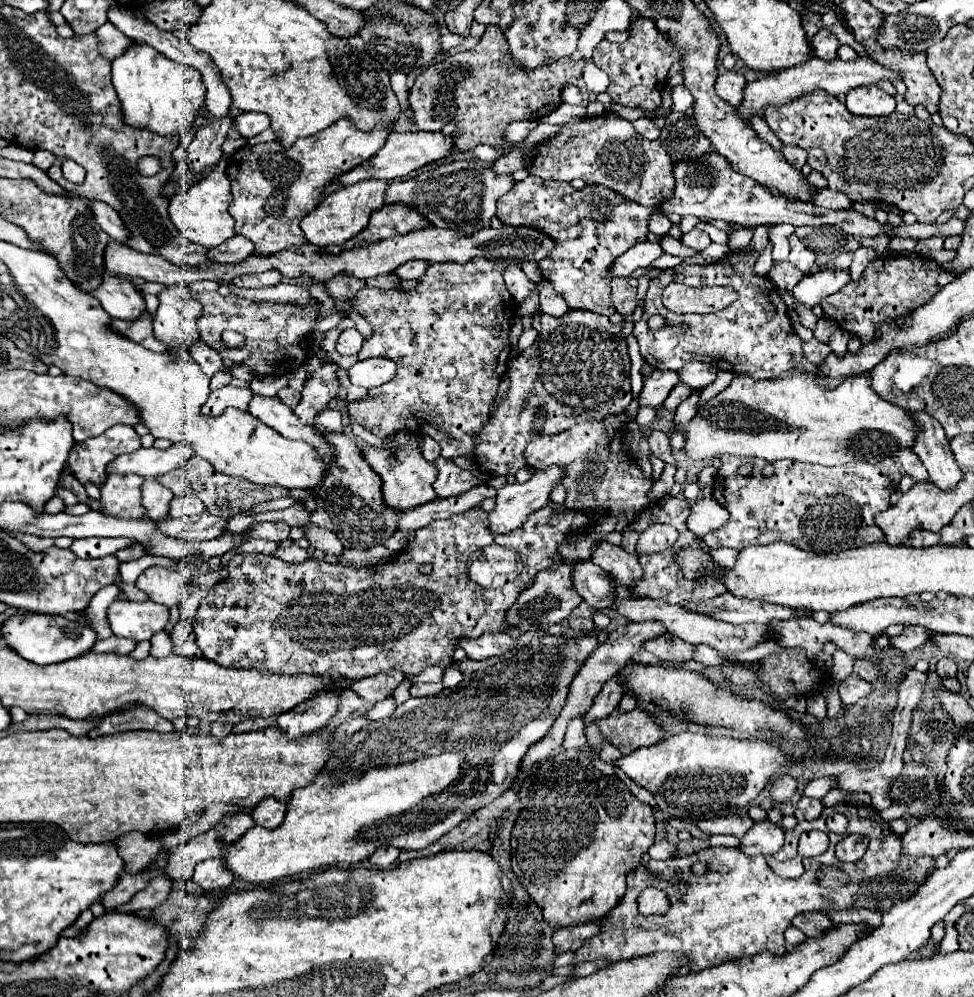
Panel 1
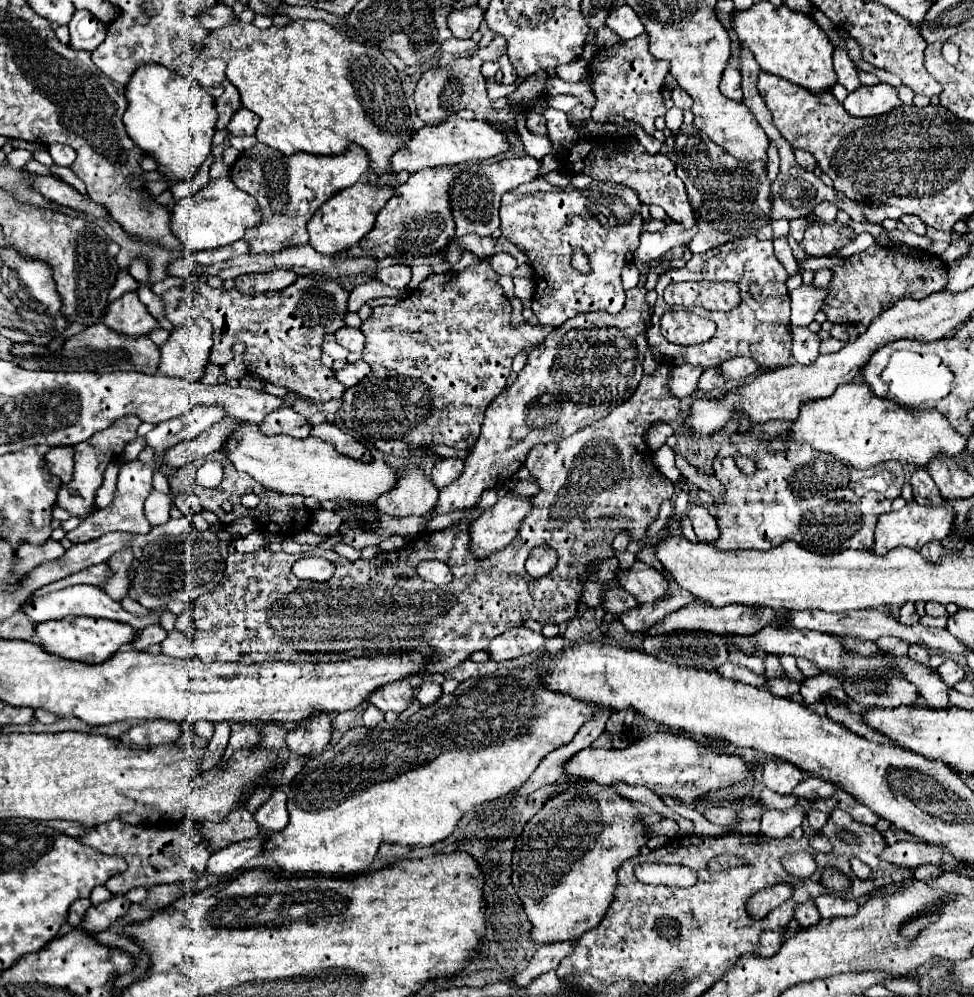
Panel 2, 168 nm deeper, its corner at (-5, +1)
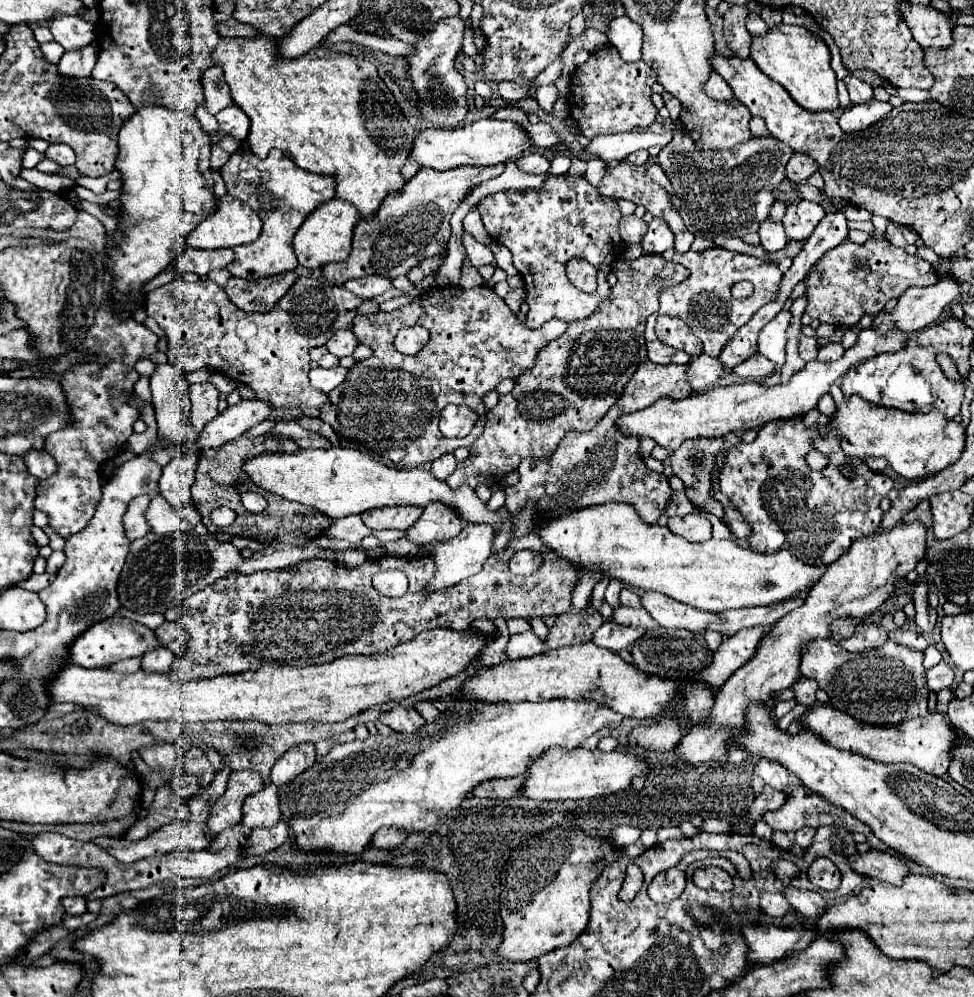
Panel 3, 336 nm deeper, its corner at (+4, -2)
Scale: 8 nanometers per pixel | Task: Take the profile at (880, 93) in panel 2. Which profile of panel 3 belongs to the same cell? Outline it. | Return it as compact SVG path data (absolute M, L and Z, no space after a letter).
M871 99L867 103L845 107L841 117L839 117L839 125L843 131L849 131L849 133L851 131L863 131L865 127L873 125L875 121L879 121L889 111L891 111L891 103Z

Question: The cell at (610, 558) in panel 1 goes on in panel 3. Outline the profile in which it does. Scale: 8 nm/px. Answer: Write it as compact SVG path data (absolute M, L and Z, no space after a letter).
M643 591L641 605L661 627L677 627L703 633L711 623L719 619L709 611L697 611L695 607L669 599L657 591Z

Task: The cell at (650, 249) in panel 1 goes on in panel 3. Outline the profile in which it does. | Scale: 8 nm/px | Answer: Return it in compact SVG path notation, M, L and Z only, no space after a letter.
M653 219L649 223L649 231L645 233L645 237L641 239L641 247L645 255L653 255L653 253L665 253L667 249L673 249L675 245L675 235L671 233L671 229L665 225L665 221L661 219Z

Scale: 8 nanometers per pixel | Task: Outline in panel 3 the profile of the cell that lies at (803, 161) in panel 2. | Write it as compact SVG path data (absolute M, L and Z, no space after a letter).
M795 153L787 163L787 177L793 183L801 183L809 179L815 171L817 171L817 163L805 153Z

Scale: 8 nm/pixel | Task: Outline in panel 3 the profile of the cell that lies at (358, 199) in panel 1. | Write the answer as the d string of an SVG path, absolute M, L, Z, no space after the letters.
M329 199L327 203L319 205L303 223L303 227L295 233L295 255L299 265L307 269L319 269L331 261L343 261L351 253L351 239L353 229L359 223L359 211L353 203L345 199Z

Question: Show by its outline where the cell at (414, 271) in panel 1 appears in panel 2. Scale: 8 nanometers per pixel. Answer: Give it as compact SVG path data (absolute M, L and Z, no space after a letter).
M398 264L398 266L388 266L388 268L378 270L378 272L374 274L374 278L380 280L380 282L384 282L384 284L390 286L390 288L400 288L400 290L404 290L404 288L408 286L410 278L412 278L412 272L410 272L410 266Z

